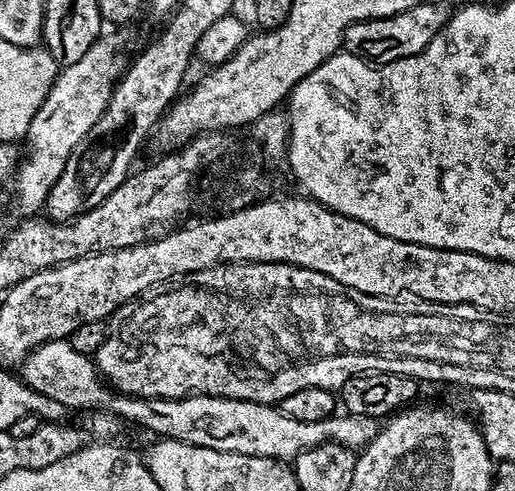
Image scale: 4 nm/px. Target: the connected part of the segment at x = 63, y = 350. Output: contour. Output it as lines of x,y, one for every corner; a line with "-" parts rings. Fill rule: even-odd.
70,340
46,341
38,345
28,355
21,366
21,380
33,391
41,395
49,395
49,399
57,399
64,410
87,409
86,411
102,411
112,413
124,422
133,421
137,425
144,425
149,432
160,438
171,437
174,441
184,441
197,447
213,447
213,451
229,451
237,455
261,455
262,457
276,457
279,461
290,462
299,453
324,445
326,441
336,441
338,445
348,445
356,451
362,450
364,445
375,437
377,421
374,417
353,415
344,412
343,417
332,415
317,423
305,423
301,419
293,419
293,415
283,412
275,405
262,405
256,401
242,401
228,397
214,397
204,393
193,393
190,397
131,397
111,388
103,380
99,368
88,354
73,351

